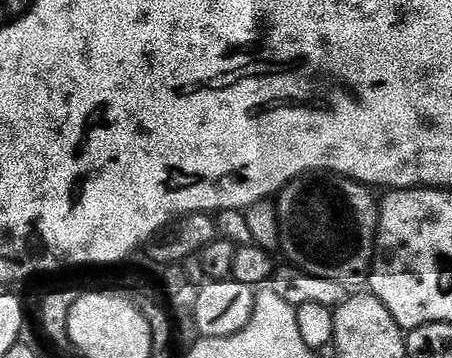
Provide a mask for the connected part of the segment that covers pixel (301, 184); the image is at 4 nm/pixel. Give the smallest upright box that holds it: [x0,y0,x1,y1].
[275,176,380,281]

